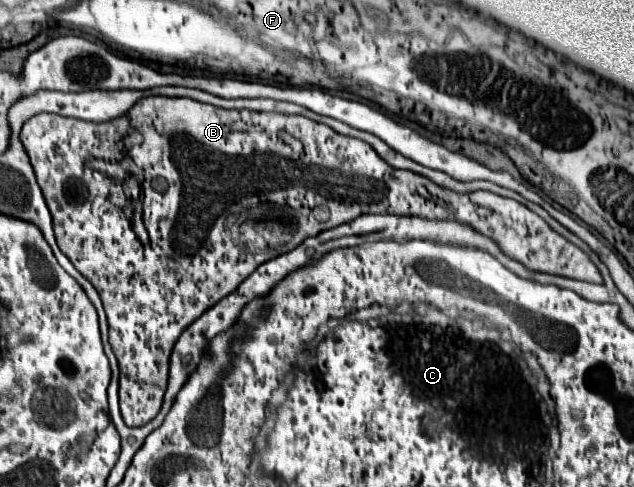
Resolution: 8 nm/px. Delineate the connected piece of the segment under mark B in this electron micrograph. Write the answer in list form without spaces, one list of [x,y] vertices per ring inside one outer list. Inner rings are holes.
[[[149,96],[139,100],[125,116],[101,124],[57,114],[37,114],[23,124],[21,142],[31,158],[37,182],[53,216],[53,232],[59,250],[73,262],[73,266],[77,266],[77,270],[81,270],[81,274],[85,274],[85,278],[89,278],[89,282],[93,282],[107,312],[109,344],[121,370],[119,406],[127,426],[143,426],[159,414],[167,386],[169,354],[181,332],[195,318],[231,294],[261,262],[271,260],[277,254],[285,254],[297,248],[305,238],[351,222],[361,214],[401,214],[429,220],[455,220],[495,240],[503,254],[509,254],[509,258],[521,262],[527,270],[593,284],[603,282],[599,270],[583,250],[551,230],[543,218],[523,204],[483,190],[457,194],[415,172],[395,170],[379,158],[367,142],[341,136],[329,126],[307,120],[305,116],[225,110],[191,98]],[[131,130],[137,130],[143,136],[143,142],[127,152],[145,172],[143,184],[133,178],[127,178],[123,184],[115,184],[105,174],[87,166],[87,160],[91,158],[119,162],[125,154],[123,140]],[[287,138],[299,140],[303,150],[297,154]],[[129,194],[143,194],[143,224],[149,234],[149,244],[139,242],[131,228],[131,214],[125,210]],[[253,200],[277,200],[279,206],[287,206],[291,210],[289,222],[297,224],[299,232],[293,234],[287,246],[273,248],[273,252],[271,248],[259,248],[259,260],[245,260],[241,246],[231,240],[223,222],[227,210],[245,210],[253,206]]]

